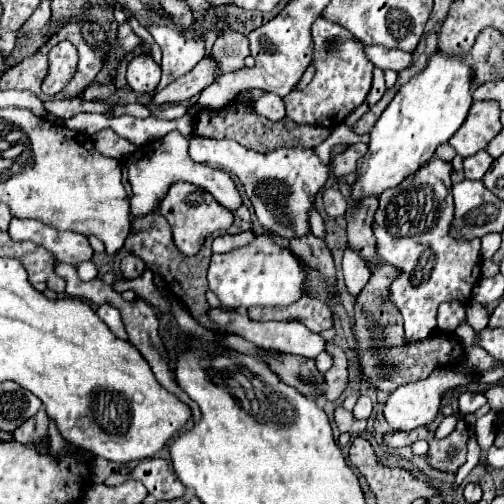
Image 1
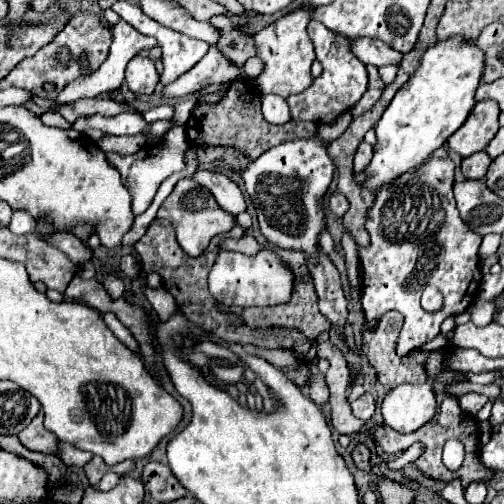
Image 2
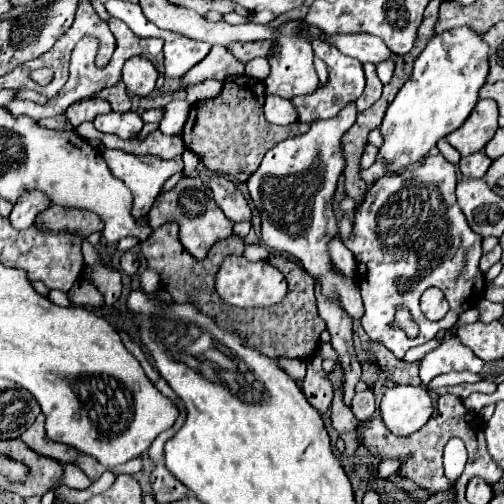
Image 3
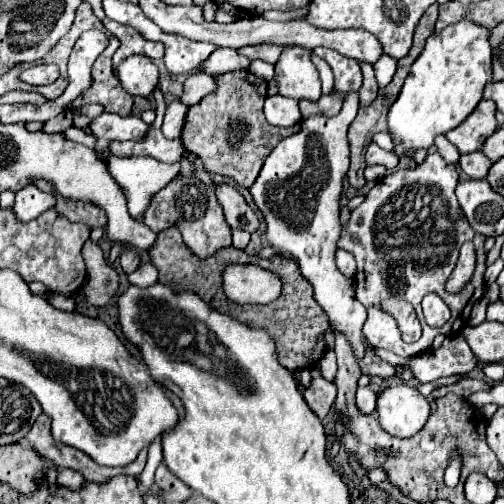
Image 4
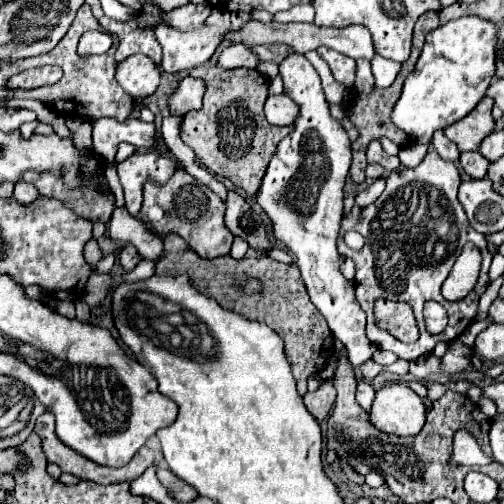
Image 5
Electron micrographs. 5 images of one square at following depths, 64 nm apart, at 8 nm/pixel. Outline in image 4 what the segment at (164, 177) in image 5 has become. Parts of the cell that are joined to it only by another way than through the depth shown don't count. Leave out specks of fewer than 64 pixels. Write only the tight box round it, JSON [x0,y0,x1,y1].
[106,154,180,218]

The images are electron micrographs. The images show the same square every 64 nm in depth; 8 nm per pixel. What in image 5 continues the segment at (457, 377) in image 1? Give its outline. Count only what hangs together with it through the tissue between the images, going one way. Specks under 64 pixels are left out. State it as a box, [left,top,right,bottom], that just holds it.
[370,384,426,436]

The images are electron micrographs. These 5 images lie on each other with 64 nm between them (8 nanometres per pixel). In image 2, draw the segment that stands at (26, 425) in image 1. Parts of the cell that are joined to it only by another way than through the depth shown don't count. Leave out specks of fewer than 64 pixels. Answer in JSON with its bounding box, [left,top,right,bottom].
[18,412,56,452]

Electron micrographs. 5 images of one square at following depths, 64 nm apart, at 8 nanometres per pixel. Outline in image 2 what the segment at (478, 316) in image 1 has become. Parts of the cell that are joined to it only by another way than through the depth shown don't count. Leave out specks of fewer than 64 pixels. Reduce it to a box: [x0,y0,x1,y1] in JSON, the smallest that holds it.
[468,300,496,326]

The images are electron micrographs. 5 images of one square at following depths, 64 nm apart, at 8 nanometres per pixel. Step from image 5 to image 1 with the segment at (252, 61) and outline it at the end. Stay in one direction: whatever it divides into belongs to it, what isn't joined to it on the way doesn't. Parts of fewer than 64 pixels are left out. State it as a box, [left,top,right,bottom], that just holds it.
[152,58,216,106]

